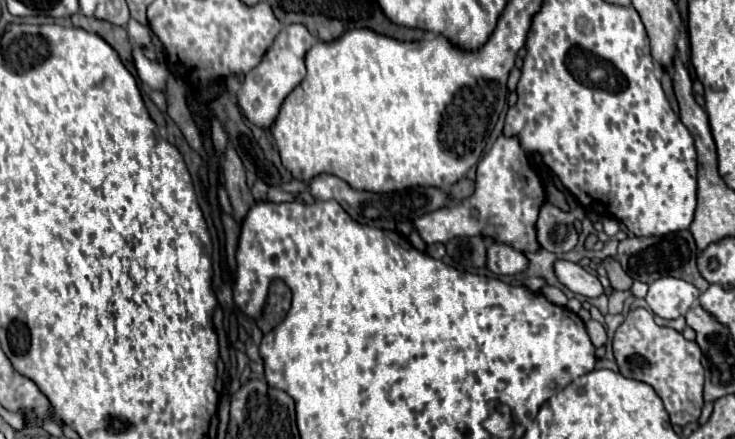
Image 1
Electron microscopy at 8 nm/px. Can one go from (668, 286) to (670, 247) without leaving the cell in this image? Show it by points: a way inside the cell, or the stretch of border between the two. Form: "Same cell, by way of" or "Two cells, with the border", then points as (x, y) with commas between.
Two cells, with the border (649, 286), (656, 279), (672, 276), (685, 279), (688, 283), (693, 283), (700, 293)

